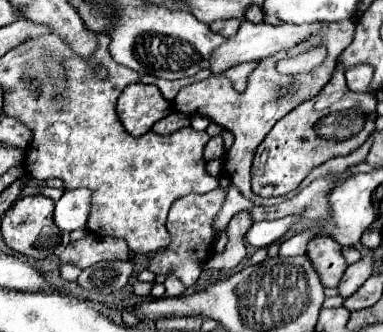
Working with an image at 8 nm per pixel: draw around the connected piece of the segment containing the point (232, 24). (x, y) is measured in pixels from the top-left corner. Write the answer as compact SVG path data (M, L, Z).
M226 18L226 20L216 20L210 24L210 28L216 34L222 34L224 38L232 38L238 32L238 26L242 24L242 18Z

